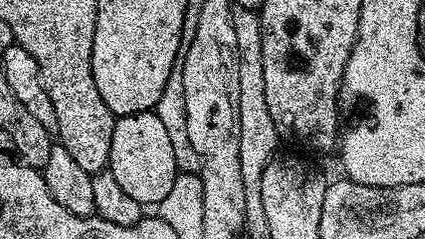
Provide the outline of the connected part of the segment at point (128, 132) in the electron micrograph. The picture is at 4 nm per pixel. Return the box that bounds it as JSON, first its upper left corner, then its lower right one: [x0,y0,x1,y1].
[107,111,179,206]

